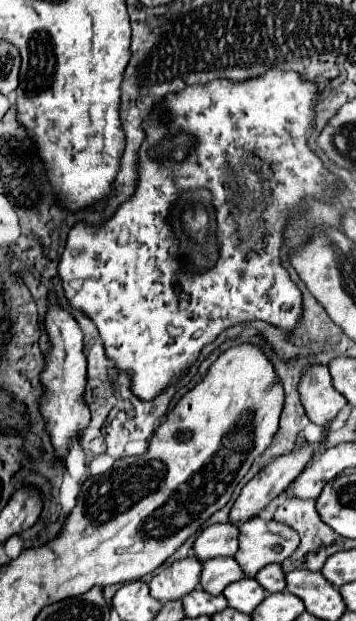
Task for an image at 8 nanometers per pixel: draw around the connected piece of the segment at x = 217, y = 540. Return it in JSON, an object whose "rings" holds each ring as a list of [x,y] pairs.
{"rings":[[[230,522],[212,524],[196,538],[192,550],[200,562],[218,556],[234,556],[238,550],[238,528]]]}

